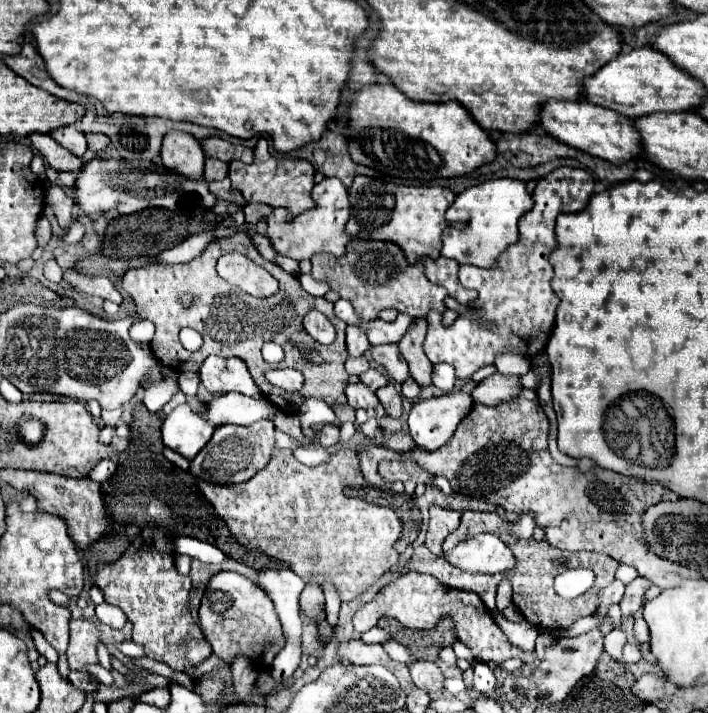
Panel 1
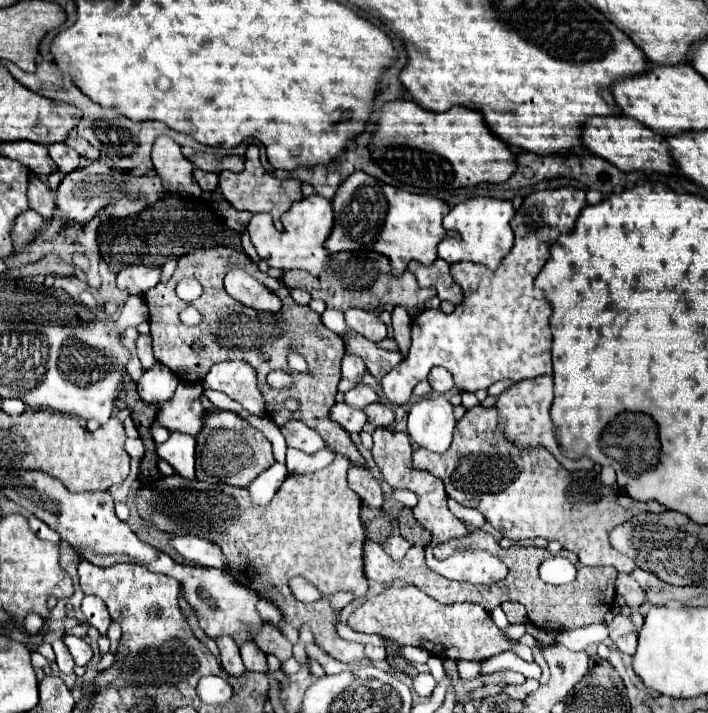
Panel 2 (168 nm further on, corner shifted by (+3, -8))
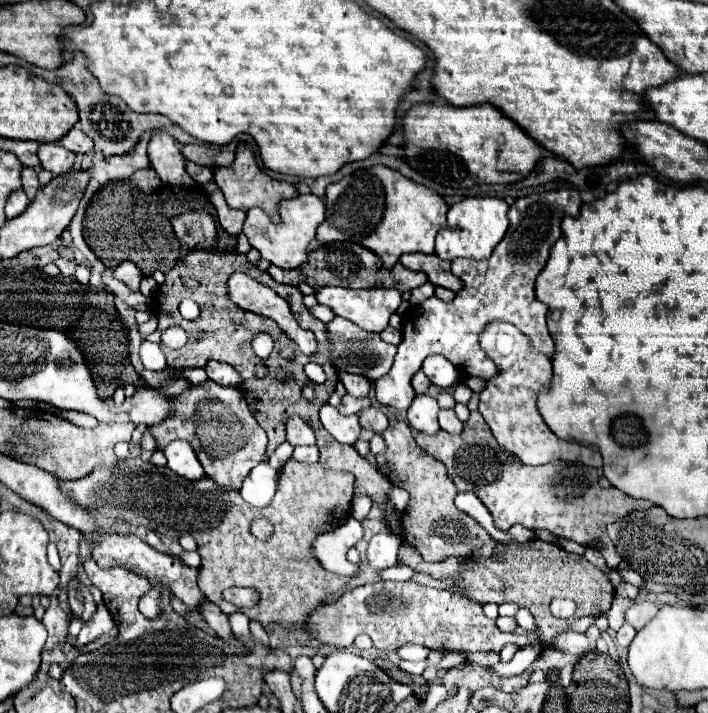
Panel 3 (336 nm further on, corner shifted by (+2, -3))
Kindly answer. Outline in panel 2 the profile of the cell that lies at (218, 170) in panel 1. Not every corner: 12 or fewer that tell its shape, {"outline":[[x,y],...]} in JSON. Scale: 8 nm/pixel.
{"outline":[[194,169],[194,179],[202,191],[218,187],[218,175]]}

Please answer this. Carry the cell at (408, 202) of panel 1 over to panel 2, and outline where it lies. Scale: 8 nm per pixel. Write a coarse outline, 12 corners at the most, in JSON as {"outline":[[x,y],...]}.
{"outline":[[364,171],[332,199],[330,253],[434,263],[450,207]]}

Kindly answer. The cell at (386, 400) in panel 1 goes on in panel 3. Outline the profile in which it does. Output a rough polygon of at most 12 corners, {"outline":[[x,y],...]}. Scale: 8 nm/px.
{"outline":[[377,406],[359,412],[361,426],[375,434],[387,428],[387,416]]}

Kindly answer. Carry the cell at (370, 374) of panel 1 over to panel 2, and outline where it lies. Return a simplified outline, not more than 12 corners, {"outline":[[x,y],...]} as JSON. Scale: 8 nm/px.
{"outline":[[356,385],[344,395],[344,403],[364,409],[378,401],[368,385]]}

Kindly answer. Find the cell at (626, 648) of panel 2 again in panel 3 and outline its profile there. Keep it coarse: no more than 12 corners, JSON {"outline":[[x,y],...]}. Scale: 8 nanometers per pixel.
{"outline":[[623,624],[617,630],[619,646],[627,648],[635,638],[635,628]]}

